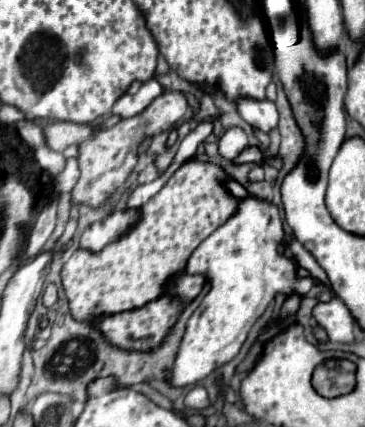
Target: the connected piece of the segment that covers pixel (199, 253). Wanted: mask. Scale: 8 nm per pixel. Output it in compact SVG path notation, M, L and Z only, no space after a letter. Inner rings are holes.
M249 194L247 198L237 198L237 206L237 212L229 216L229 220L209 238L205 238L187 260L187 272L205 274L211 290L187 322L185 336L171 370L173 386L195 384L231 362L239 354L253 324L263 316L265 308L277 294L305 296L315 282L313 278L299 278L297 260L279 252L283 242L283 224L273 202L265 202L255 194Z

